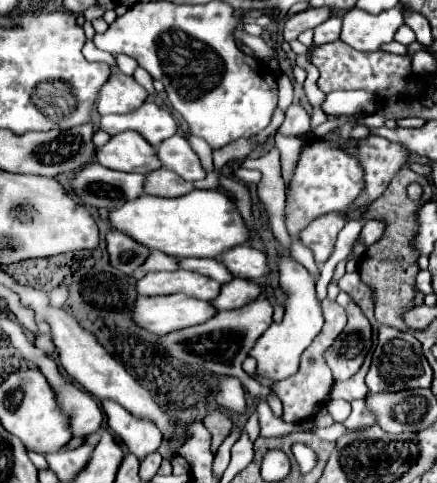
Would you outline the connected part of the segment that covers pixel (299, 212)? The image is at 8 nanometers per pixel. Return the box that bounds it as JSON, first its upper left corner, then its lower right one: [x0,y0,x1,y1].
[285,137,365,237]

